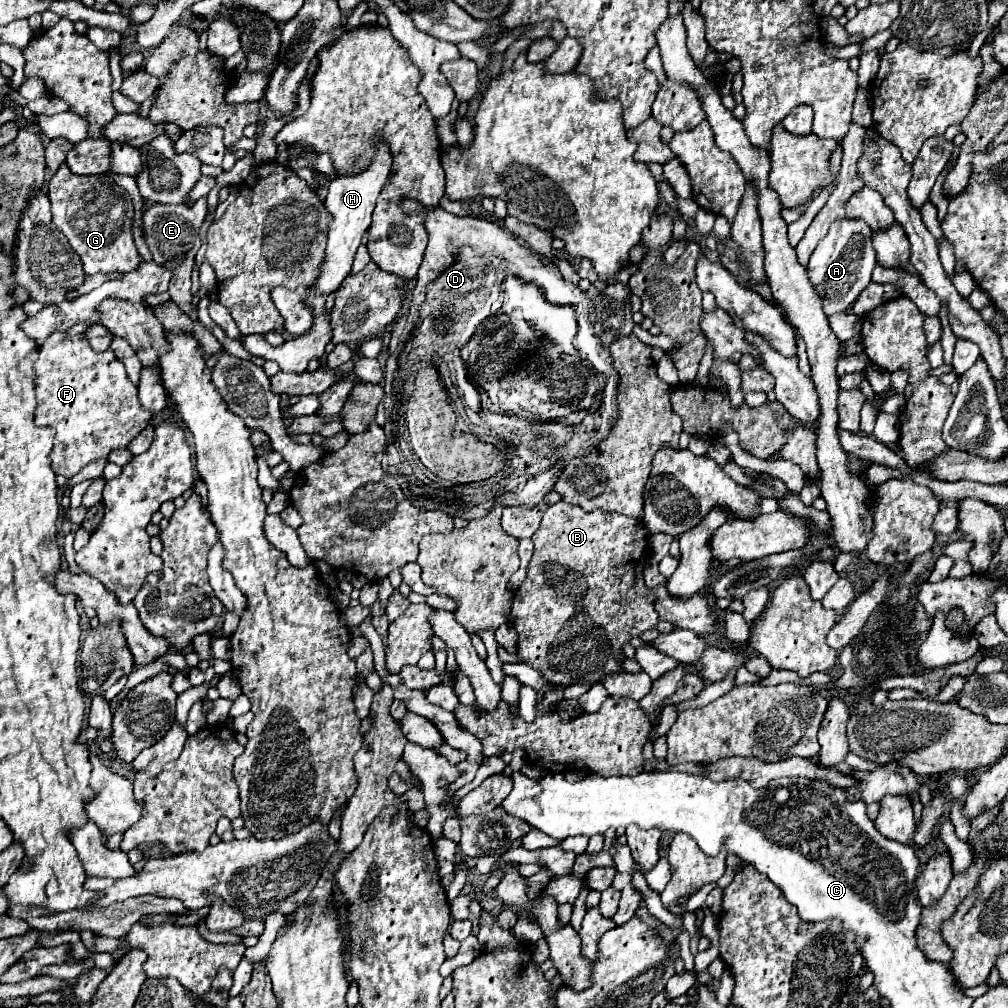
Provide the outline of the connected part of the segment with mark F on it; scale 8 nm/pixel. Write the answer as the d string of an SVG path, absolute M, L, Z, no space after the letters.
M66 334L50 336L38 350L38 360L34 364L36 372L36 426L50 426L56 430L54 448L50 454L54 474L62 474L64 478L72 478L84 466L96 460L108 460L110 452L118 448L128 448L128 444L146 428L150 420L150 412L140 408L136 386L128 380L124 364L112 352L92 352L88 342L82 336L66 340Z

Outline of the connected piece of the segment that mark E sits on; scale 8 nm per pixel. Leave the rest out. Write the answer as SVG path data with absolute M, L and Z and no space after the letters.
M206 196L196 200L192 206L182 204L182 206L170 206L170 204L148 204L144 214L142 214L142 228L144 228L144 238L146 244L152 252L152 258L156 264L164 264L164 268L172 268L172 282L168 286L170 298L188 312L194 320L198 320L192 312L192 294L190 294L190 274L194 266L194 254L198 252L202 240L200 240L200 226L206 216Z

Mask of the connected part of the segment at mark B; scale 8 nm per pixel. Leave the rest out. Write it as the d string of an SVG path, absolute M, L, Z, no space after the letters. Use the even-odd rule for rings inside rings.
M556 502L552 506L548 506L548 510L542 516L540 528L534 532L532 542L534 542L534 556L528 564L528 572L526 572L526 580L520 584L520 590L514 594L512 600L512 614L510 614L510 624L514 624L516 632L518 632L518 656L522 664L528 664L532 668L536 668L542 678L548 684L556 684L556 686L572 686L572 684L596 684L602 682L604 676L614 674L614 672L622 672L622 662L626 660L624 656L624 646L630 644L632 638L638 638L642 632L648 630L656 630L658 624L658 612L654 610L652 600L648 600L646 594L646 586L644 586L644 578L642 578L642 562L648 560L650 550L648 550L648 532L644 532L644 528L640 528L640 520L638 518L626 518L622 514L604 514L604 512L584 512L580 506L574 504L564 504L564 502ZM620 578L636 578L632 580L630 586L626 586L626 590L622 590L620 586Z

